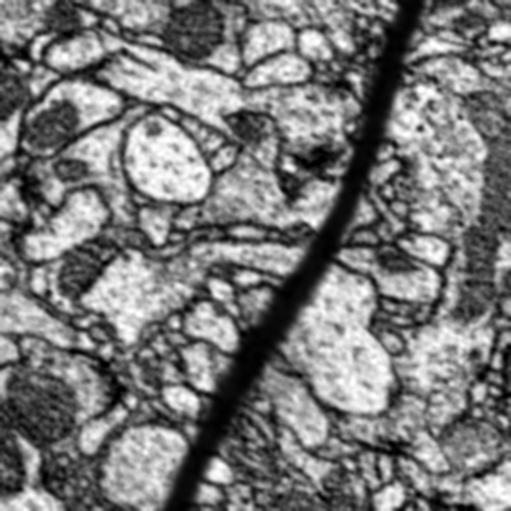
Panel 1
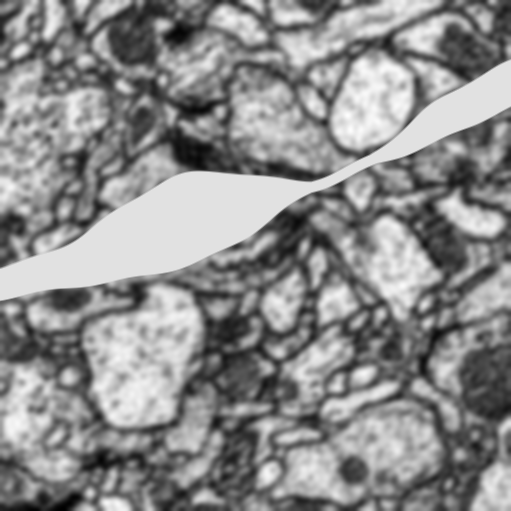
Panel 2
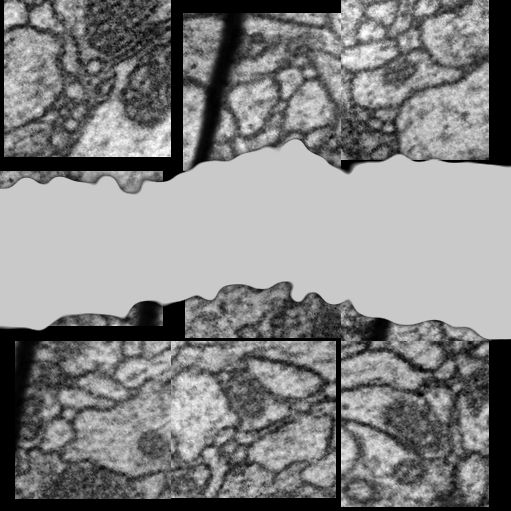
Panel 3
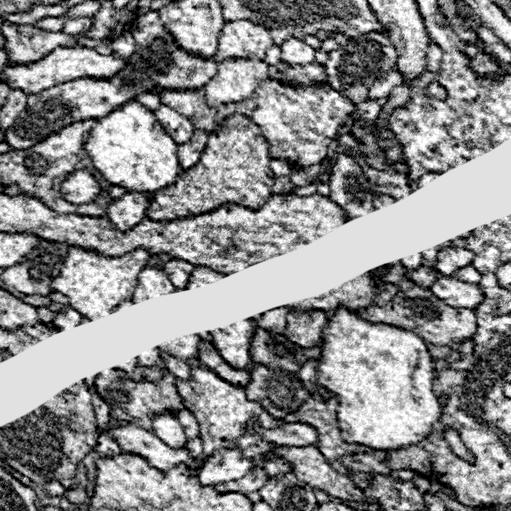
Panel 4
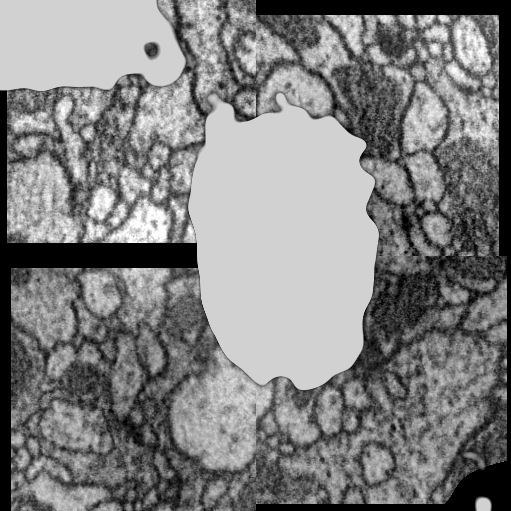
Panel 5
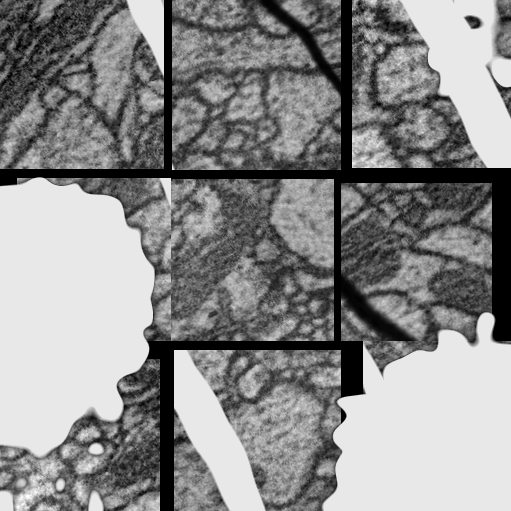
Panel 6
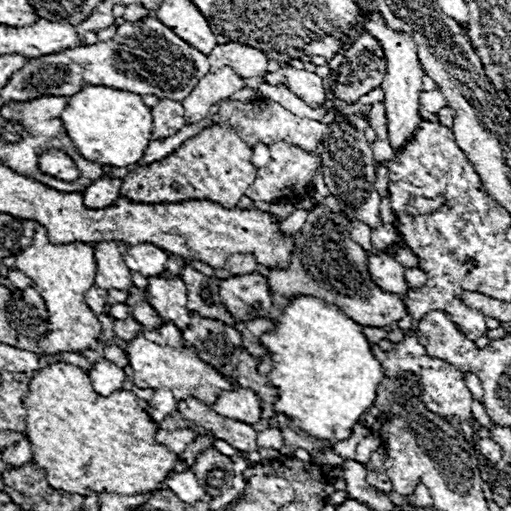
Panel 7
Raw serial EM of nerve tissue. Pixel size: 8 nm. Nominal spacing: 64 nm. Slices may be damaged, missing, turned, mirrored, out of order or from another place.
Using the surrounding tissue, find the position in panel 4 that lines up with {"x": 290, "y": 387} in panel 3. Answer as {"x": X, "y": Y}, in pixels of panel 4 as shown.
{"x": 2, "y": 254}

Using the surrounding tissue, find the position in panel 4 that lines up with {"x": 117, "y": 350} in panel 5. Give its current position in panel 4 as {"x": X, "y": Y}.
{"x": 281, "y": 464}

